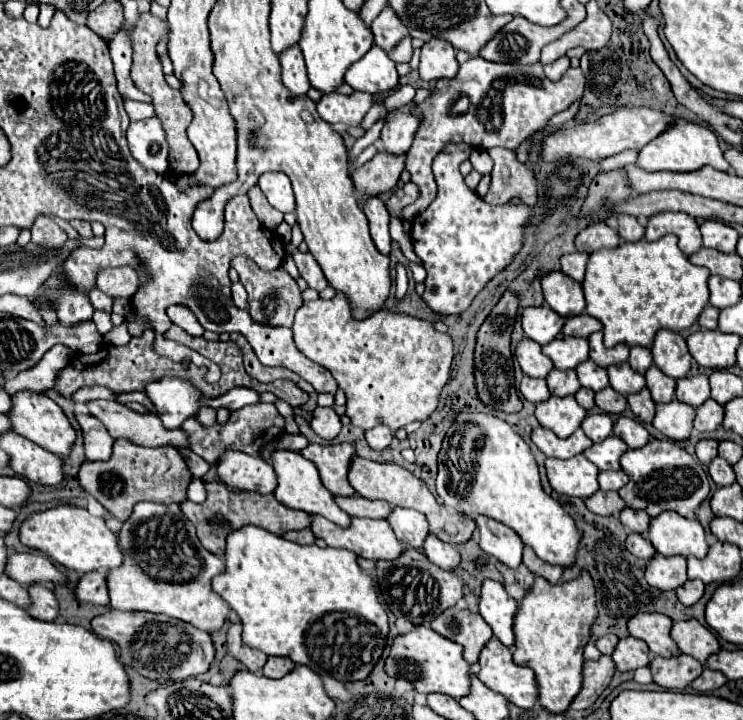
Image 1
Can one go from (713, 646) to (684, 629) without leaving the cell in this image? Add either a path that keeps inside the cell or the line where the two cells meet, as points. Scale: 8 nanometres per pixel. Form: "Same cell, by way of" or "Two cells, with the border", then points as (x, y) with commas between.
Same cell, by way of (706, 638)

